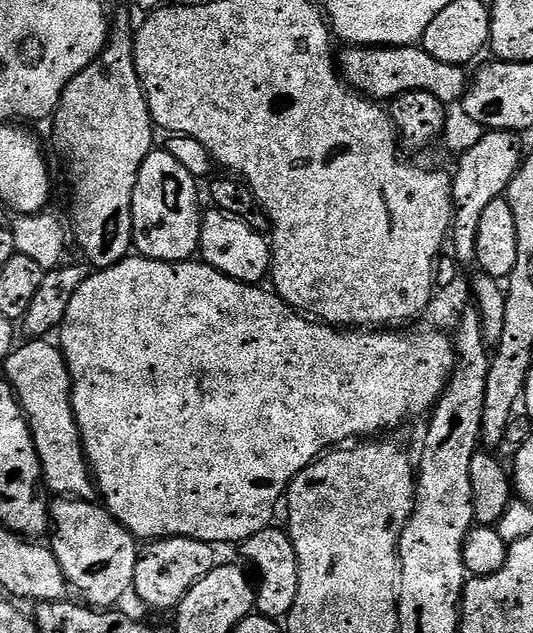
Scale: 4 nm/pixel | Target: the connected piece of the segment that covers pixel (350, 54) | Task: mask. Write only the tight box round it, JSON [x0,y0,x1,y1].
[337,46,469,106]

